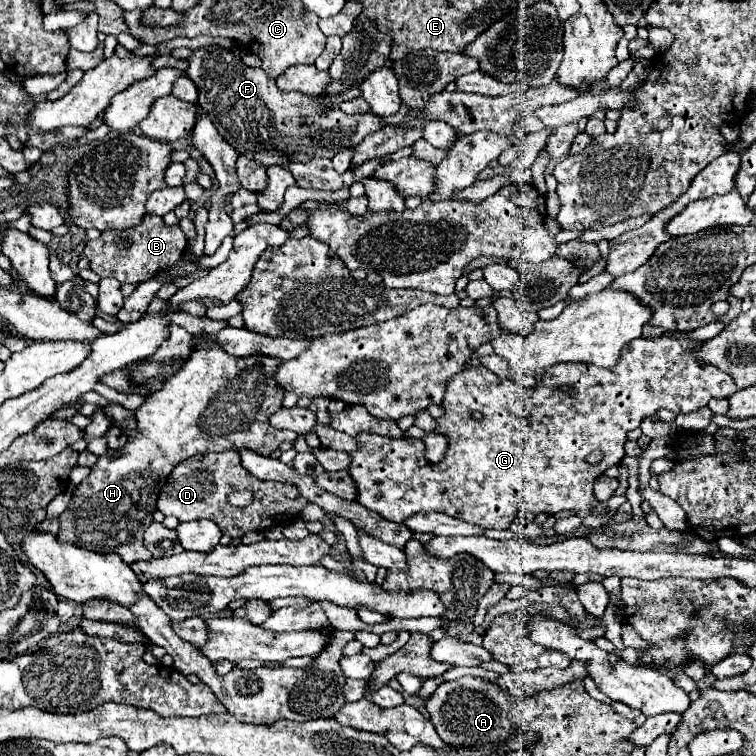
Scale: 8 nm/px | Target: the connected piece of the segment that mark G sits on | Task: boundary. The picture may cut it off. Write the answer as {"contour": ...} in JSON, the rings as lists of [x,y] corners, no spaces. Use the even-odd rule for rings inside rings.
{"contour":[[[637,338],[623,346],[619,362],[611,368],[589,366],[583,362],[561,362],[561,366],[553,366],[553,370],[549,370],[549,374],[545,374],[533,388],[525,388],[515,380],[501,380],[483,366],[463,370],[449,380],[449,390],[445,390],[445,402],[441,404],[445,416],[437,418],[437,432],[449,436],[445,460],[437,464],[427,462],[425,444],[419,438],[387,438],[365,432],[357,438],[361,448],[351,452],[353,462],[349,466],[349,474],[359,490],[357,502],[391,522],[403,522],[419,512],[443,512],[497,530],[509,528],[519,510],[533,514],[571,510],[575,516],[584,519],[591,515],[597,503],[593,493],[595,478],[623,460],[625,436],[629,430],[639,428],[643,418],[653,416],[659,408],[667,408],[675,414],[693,412],[707,406],[711,398],[729,398],[737,392],[725,372],[687,354],[689,348],[697,346],[701,346],[701,342],[683,338]],[[471,412],[481,412],[483,418],[473,420]],[[593,450],[601,450],[605,456],[597,466],[585,462],[585,456]]]}

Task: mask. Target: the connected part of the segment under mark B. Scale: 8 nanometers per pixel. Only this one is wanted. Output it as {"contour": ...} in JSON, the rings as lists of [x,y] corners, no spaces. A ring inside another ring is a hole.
{"contour":[[[145,214],[141,222],[133,228],[127,230],[105,230],[97,240],[87,240],[85,244],[85,256],[91,262],[91,270],[99,276],[113,276],[121,284],[131,282],[131,284],[141,284],[149,278],[153,278],[157,272],[163,268],[173,266],[177,262],[180,250],[185,253],[188,248],[188,239],[179,225],[169,226],[163,222],[161,216]],[[119,236],[127,236],[133,244],[129,248],[117,248],[115,240]]]}

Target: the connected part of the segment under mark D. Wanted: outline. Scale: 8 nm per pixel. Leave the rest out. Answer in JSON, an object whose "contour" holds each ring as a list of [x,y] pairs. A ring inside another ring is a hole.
{"contour":[[[225,450],[219,454],[201,454],[187,458],[181,462],[169,476],[169,482],[161,488],[157,508],[165,516],[177,516],[181,522],[207,518],[219,524],[221,532],[229,538],[241,538],[251,530],[265,532],[267,528],[281,526],[281,522],[293,520],[305,506],[309,504],[307,498],[301,498],[293,484],[285,482],[267,482],[253,478],[239,462],[235,450]],[[249,490],[253,500],[249,506],[239,508],[229,504],[227,496],[233,492]]]}

